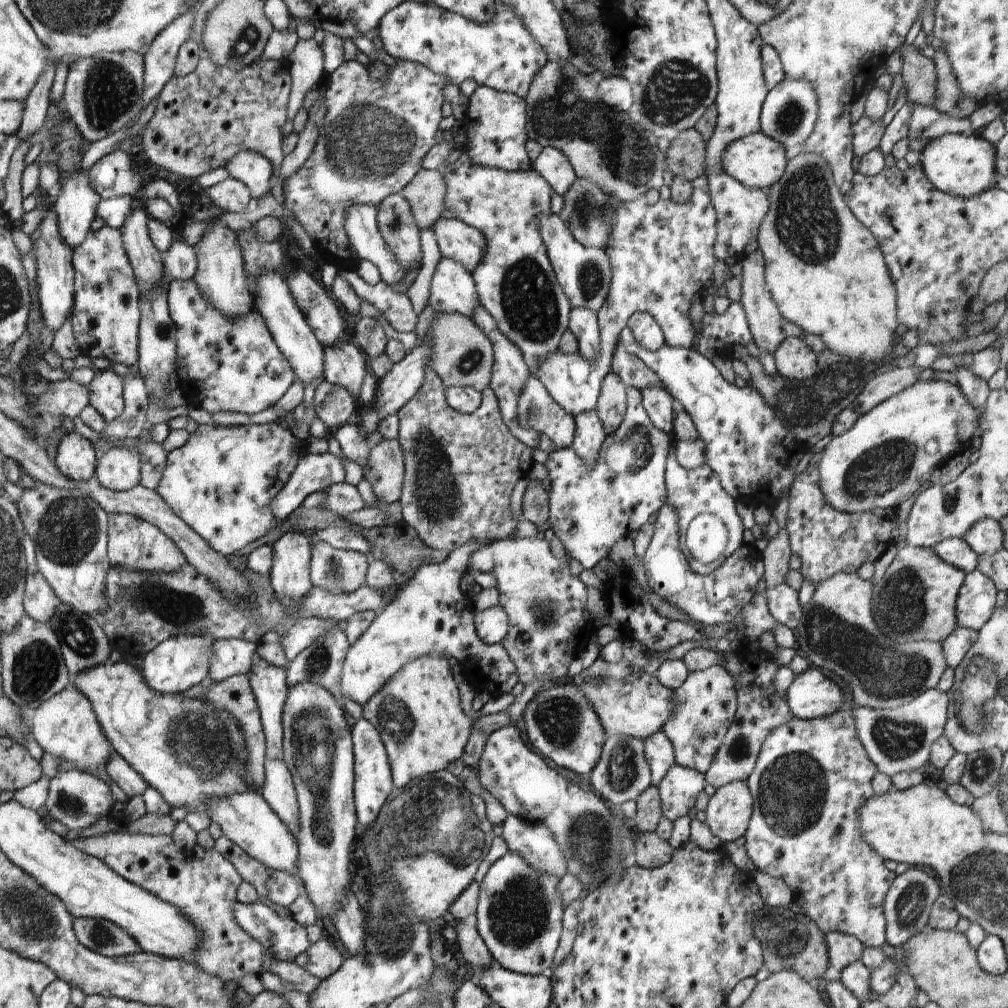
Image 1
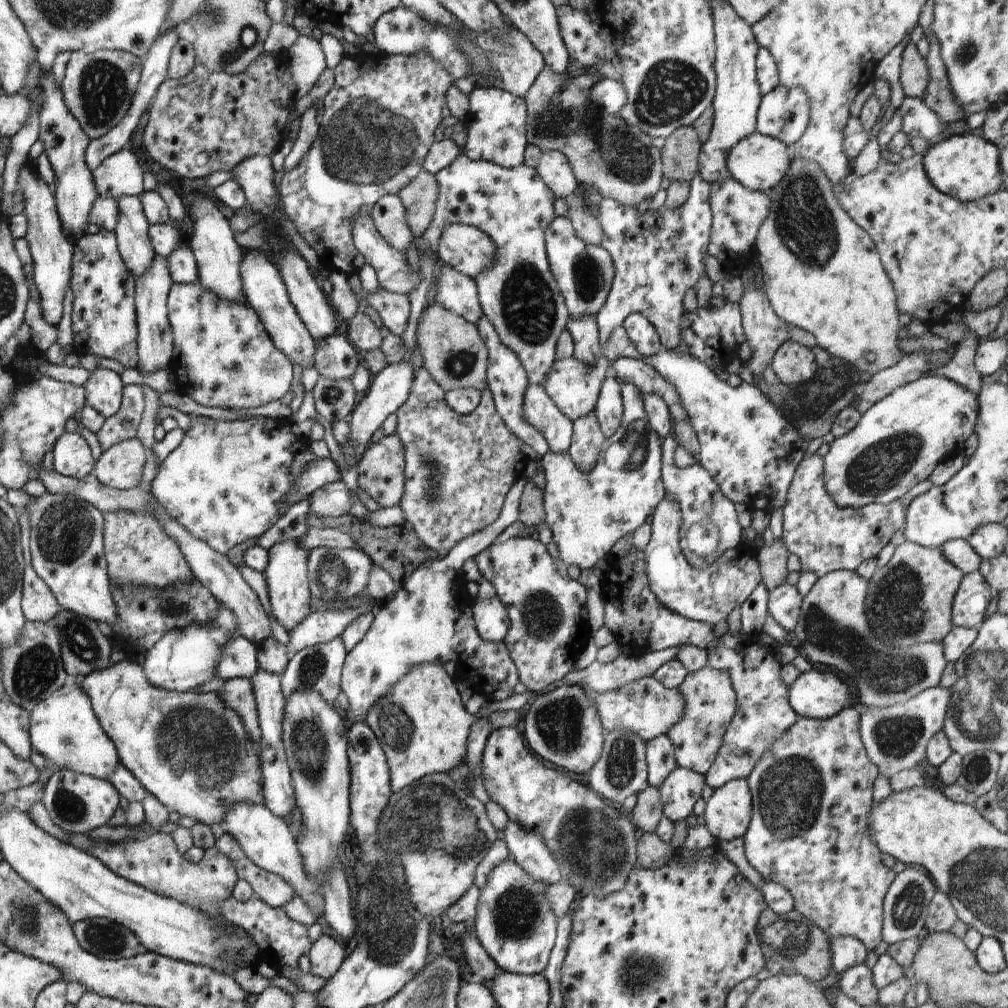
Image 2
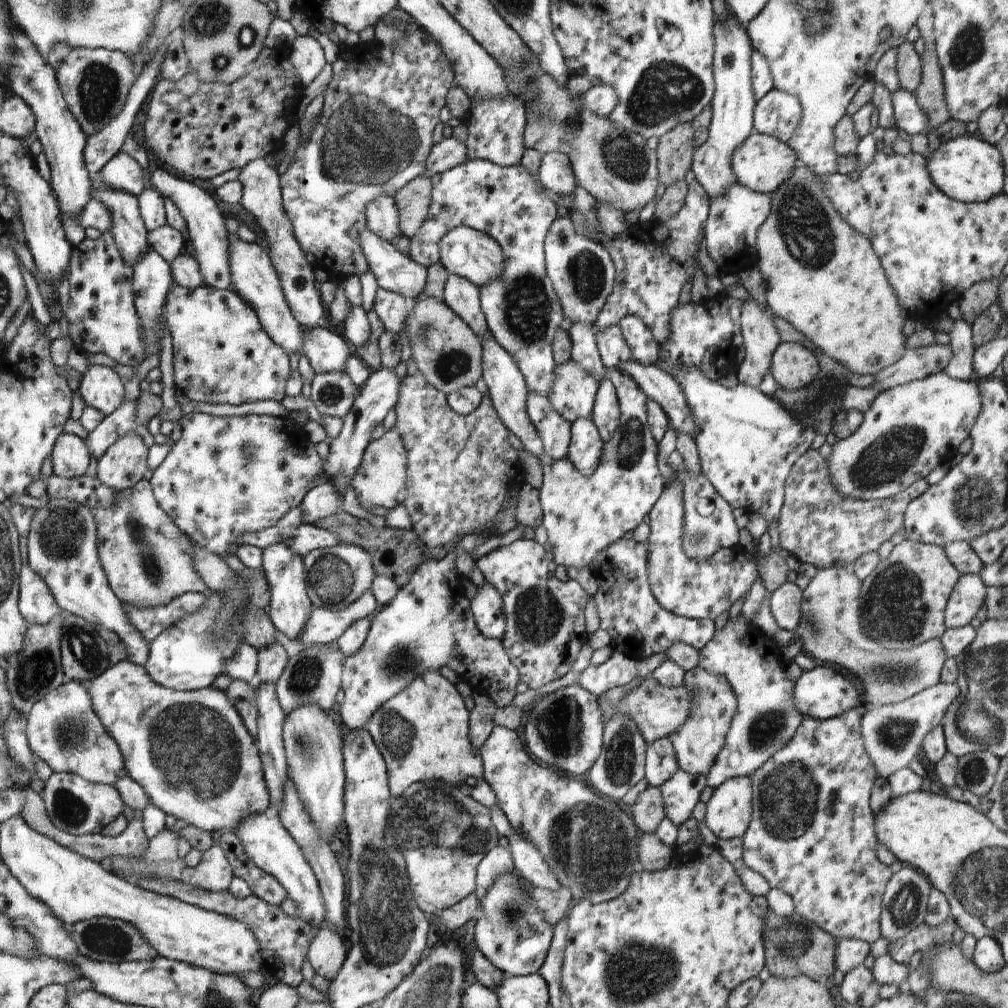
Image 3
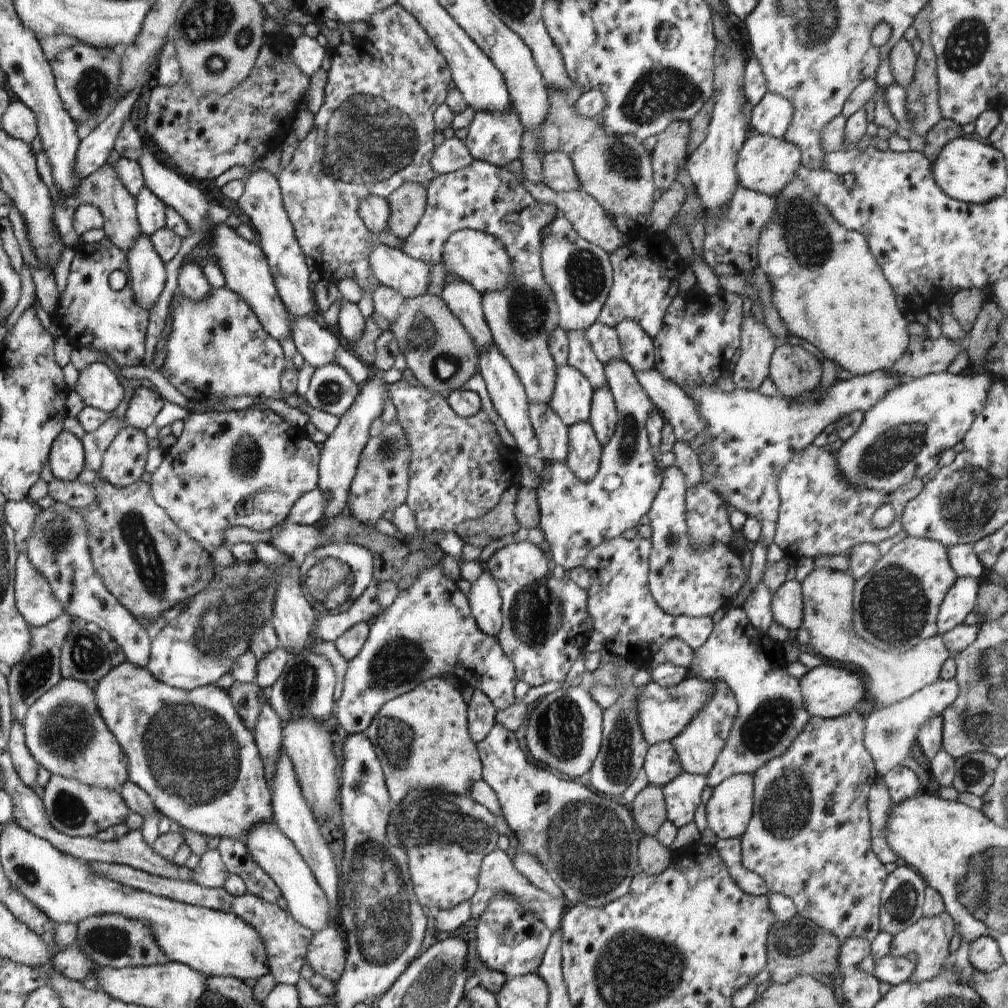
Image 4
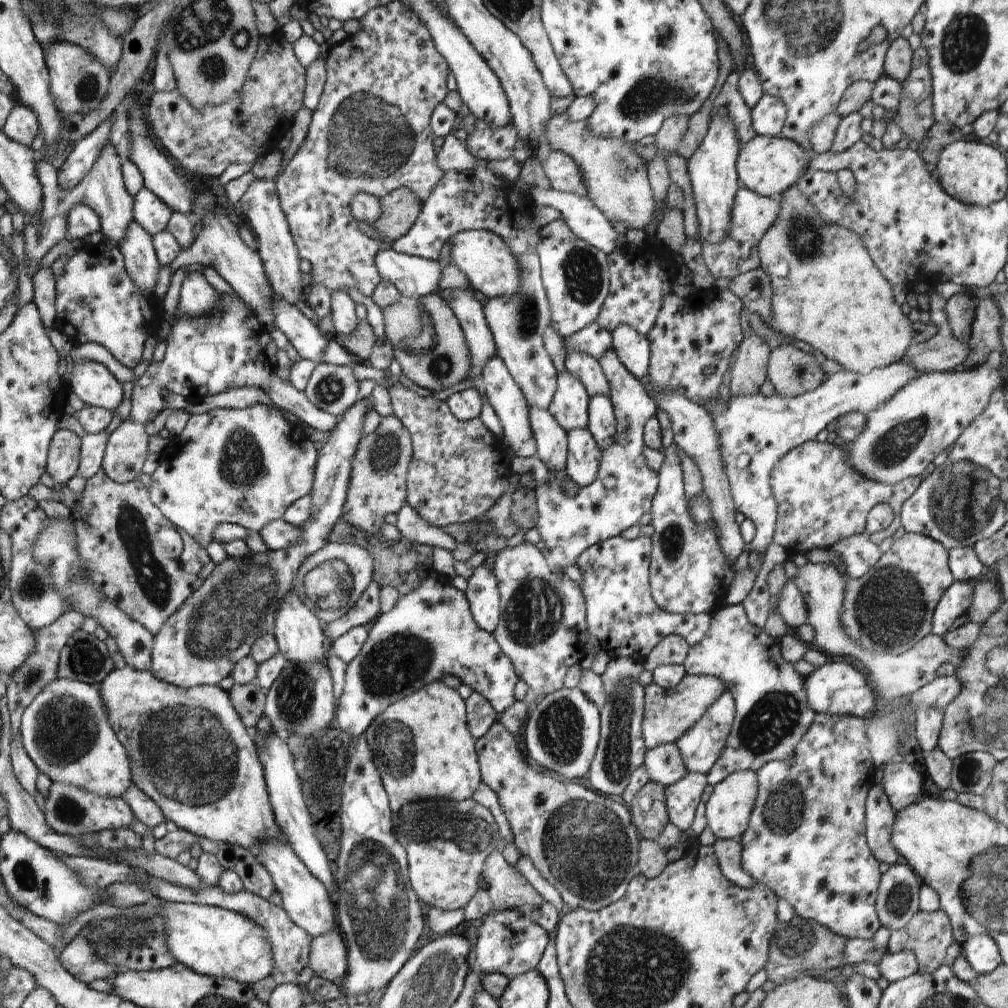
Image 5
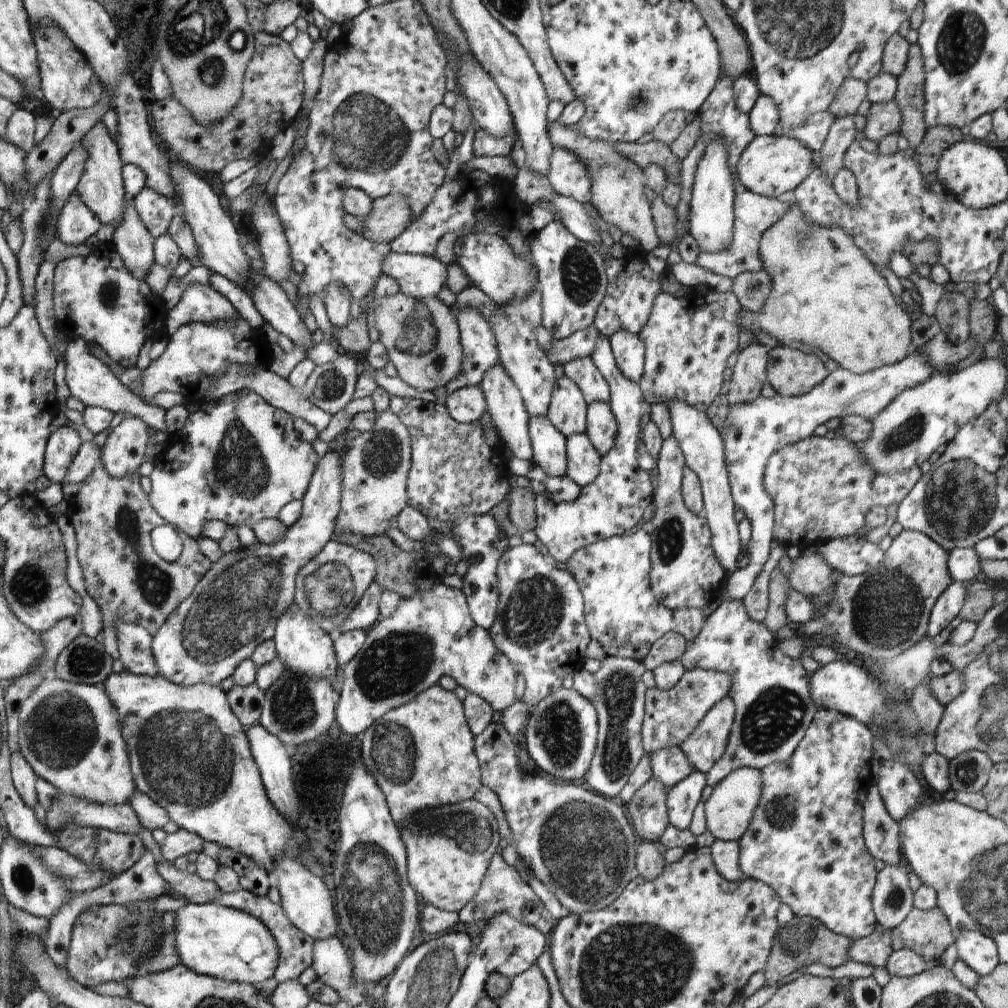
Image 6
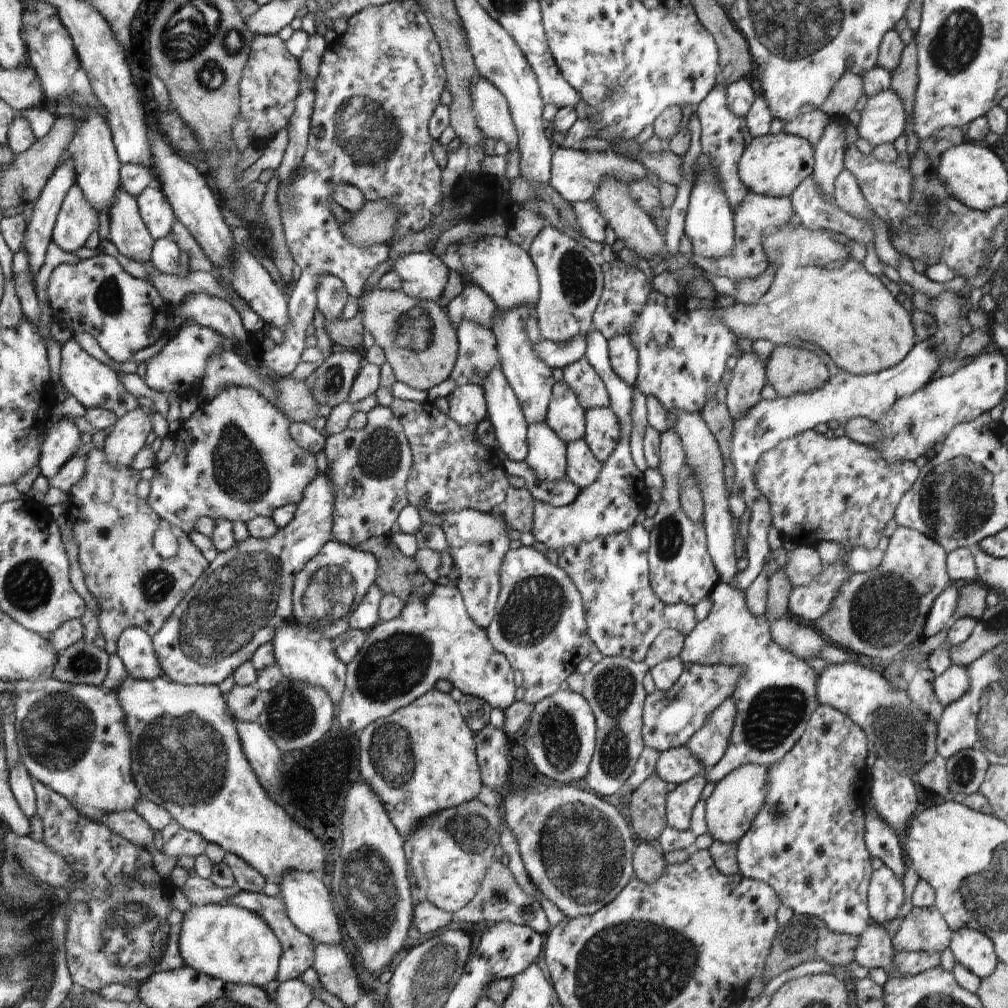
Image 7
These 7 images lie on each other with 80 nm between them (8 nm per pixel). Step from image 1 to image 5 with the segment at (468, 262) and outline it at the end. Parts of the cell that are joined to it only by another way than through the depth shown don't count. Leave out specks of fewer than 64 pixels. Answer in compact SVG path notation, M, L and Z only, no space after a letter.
M471 229L453 235L448 246L450 264L466 276L474 291L484 294L488 299L496 296L514 296L514 292L519 291L522 280L519 262L512 256L502 237L486 230Z

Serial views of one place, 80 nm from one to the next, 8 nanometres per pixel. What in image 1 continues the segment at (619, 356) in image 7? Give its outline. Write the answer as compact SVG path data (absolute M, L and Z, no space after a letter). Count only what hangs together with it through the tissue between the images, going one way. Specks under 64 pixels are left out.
M636 311L628 319L627 326L631 328L638 343L649 351L658 351L666 344L663 329L651 313Z

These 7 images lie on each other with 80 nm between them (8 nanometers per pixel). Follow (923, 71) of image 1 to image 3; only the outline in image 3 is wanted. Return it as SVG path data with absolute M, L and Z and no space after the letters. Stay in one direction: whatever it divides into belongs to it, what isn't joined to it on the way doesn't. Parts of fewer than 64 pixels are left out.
M907 40L898 47L896 72L899 88L914 94L921 81L921 56L916 53L913 43Z

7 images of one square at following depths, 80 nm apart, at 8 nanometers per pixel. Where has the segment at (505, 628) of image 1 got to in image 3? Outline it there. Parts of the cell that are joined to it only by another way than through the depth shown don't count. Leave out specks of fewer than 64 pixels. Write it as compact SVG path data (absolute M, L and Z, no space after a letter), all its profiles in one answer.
M484 582L477 587L472 599L472 612L475 613L480 632L485 637L501 640L506 628L502 597L493 584Z

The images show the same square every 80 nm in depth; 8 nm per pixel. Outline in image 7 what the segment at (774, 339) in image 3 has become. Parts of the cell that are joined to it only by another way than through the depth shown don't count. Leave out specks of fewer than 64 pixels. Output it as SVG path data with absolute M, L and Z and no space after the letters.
M754 351L741 353L735 358L725 402L734 421L761 399L760 391L766 384L765 364Z

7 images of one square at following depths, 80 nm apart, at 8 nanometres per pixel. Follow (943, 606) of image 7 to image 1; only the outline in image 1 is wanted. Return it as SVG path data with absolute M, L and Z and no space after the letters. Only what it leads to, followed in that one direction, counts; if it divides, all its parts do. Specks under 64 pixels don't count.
M978 569L966 573L956 599L956 618L960 627L979 631L992 616L998 590Z

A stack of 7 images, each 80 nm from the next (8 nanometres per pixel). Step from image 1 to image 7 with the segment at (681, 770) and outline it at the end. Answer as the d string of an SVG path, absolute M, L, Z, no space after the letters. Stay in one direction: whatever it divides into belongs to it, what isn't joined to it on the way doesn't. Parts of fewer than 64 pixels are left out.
M704 775L695 776L676 786L666 797L666 822L665 824L679 831L685 831L690 828L690 817L692 809L700 800L702 789L707 783L707 777Z

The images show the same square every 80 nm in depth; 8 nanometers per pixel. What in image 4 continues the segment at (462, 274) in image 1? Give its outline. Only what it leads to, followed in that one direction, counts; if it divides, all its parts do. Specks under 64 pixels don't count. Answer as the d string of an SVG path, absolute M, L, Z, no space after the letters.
M466 281L446 282L442 300L448 309L462 322L462 326L474 340L476 348L486 350L494 343L491 328L483 312L483 296Z

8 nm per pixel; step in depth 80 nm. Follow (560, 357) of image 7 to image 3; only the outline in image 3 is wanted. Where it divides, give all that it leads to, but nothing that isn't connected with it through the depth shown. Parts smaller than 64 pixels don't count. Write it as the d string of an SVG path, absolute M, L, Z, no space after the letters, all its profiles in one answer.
M618 325L606 327L604 331L597 330L595 339L599 347L599 355L608 370L617 367L619 363L631 360L631 349L628 348L627 341L624 340Z

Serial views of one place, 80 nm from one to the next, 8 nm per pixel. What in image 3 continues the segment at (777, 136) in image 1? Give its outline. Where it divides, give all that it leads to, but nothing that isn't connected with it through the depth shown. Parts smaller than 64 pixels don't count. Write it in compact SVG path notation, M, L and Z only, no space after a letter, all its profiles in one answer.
M772 89L755 106L754 130L784 141L795 131L802 107L796 95Z

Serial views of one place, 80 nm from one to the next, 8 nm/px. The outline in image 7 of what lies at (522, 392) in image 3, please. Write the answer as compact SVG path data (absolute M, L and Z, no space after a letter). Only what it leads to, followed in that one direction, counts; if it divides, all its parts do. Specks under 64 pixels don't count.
M500 368L492 372L481 386L485 392L487 402L487 419L492 423L498 447L504 451L510 460L522 462L527 458L530 445L527 443L527 431L529 426L524 416L522 405L514 394L510 383Z

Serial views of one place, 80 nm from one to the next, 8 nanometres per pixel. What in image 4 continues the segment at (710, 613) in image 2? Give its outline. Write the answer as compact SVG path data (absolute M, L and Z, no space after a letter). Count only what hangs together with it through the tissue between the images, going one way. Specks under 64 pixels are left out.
M676 466L663 470L663 486L648 512L652 528L652 597L660 600L660 608L671 616L710 617L717 610L728 607L748 580L748 572L742 565L742 552L724 544L712 544L704 548L691 545L687 533L686 499L688 485L686 474Z

